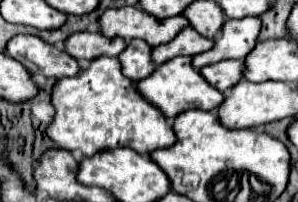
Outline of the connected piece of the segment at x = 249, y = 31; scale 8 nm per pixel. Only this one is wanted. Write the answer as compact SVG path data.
M259 18L227 20L223 30L213 38L215 46L209 52L193 56L193 66L203 68L207 64L229 60L229 58L245 58L249 50L255 48L259 32L261 32Z

